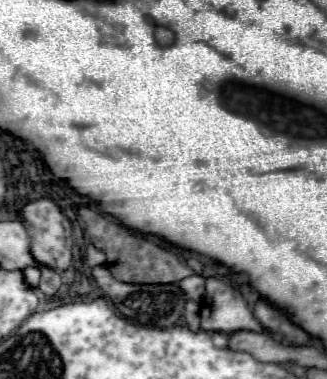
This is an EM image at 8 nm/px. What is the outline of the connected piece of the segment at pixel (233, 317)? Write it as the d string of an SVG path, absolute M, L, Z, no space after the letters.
M207 279L205 299L201 305L201 329L235 333L235 331L255 331L265 333L261 323L253 317L247 303L223 281Z

